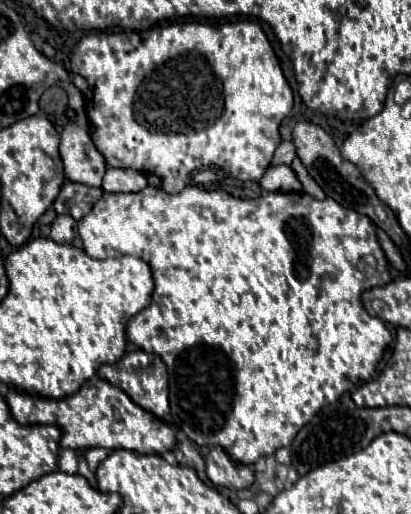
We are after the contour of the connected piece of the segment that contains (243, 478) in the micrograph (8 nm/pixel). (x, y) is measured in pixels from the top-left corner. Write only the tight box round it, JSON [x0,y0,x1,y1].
[205,446,253,488]

